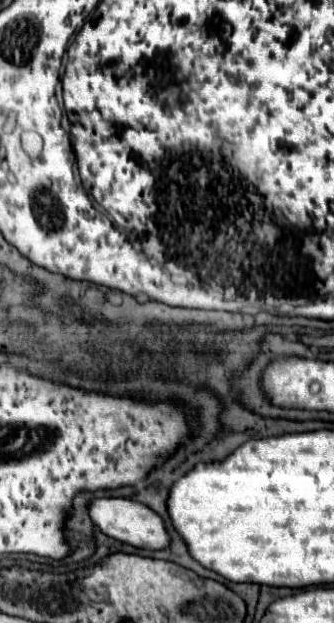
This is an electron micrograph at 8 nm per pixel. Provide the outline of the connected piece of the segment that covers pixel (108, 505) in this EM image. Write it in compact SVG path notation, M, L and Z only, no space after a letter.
M104 497L104 499L94 499L90 503L90 517L92 521L100 527L102 533L128 543L138 549L150 549L150 551L162 551L170 547L170 535L166 531L166 525L162 517L152 511L150 507L136 503L132 499L122 499L122 497Z

